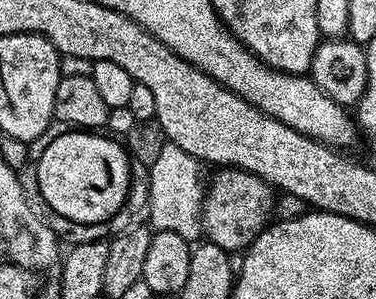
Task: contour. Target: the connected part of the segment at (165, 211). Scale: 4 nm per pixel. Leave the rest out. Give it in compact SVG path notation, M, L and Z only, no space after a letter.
M168 144L161 148L157 160L149 168L149 222L155 230L164 230L165 232L177 232L177 236L188 240L195 240L203 232L203 196L205 193L205 174L201 171L201 163L196 158L189 156L181 148Z

